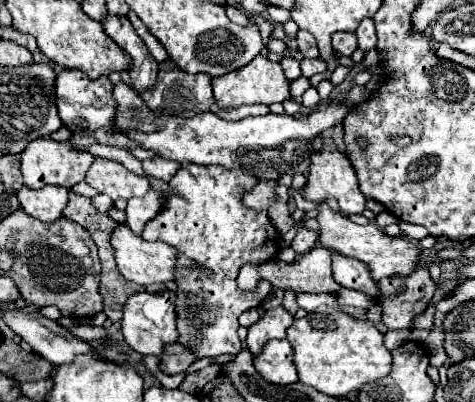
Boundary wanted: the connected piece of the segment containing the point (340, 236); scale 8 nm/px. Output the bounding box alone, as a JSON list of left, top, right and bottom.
[317,202,419,280]

